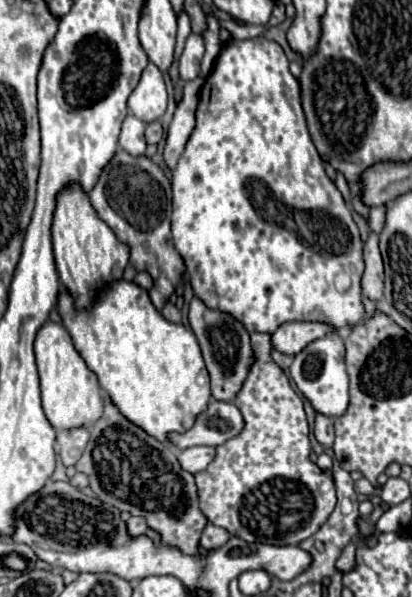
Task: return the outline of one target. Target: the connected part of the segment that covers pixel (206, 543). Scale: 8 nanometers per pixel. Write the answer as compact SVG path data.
M207 525L203 529L203 535L201 535L201 545L203 549L215 549L215 547L223 547L223 543L227 543L229 539L229 531L223 531L223 527L215 527L215 525Z

